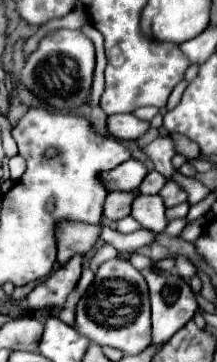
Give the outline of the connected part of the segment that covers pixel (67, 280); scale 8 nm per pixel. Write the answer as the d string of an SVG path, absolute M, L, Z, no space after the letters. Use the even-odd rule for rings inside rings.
M74 255L66 265L48 275L42 283L34 287L28 295L28 303L32 309L54 309L62 307L68 293L76 287L82 271L82 255Z

